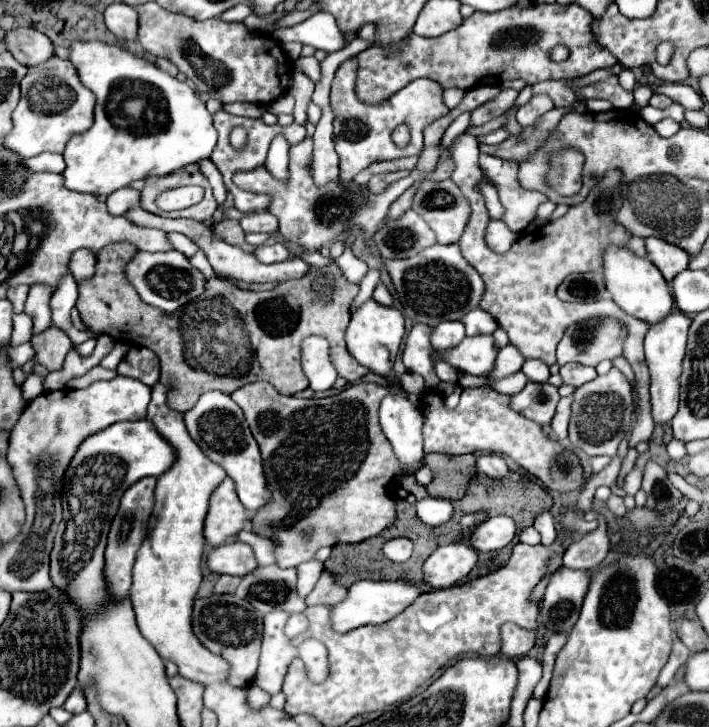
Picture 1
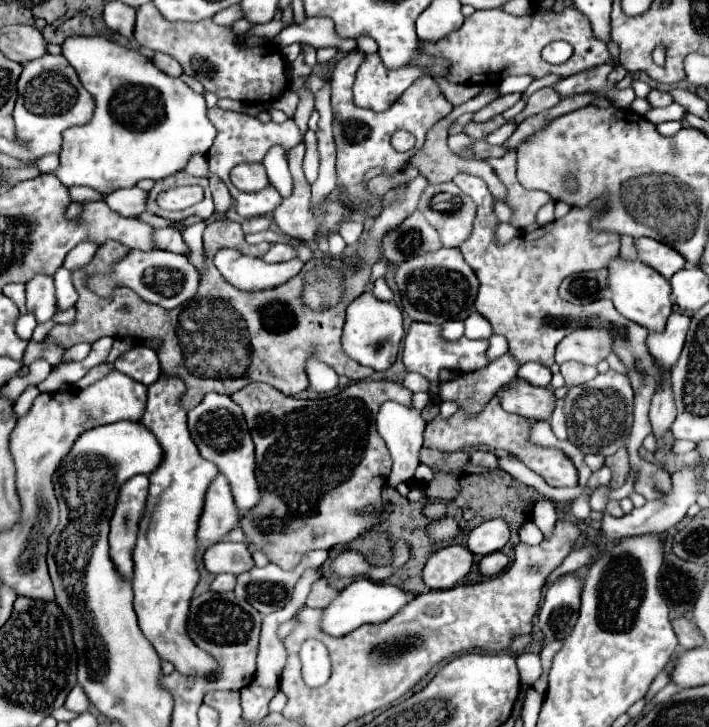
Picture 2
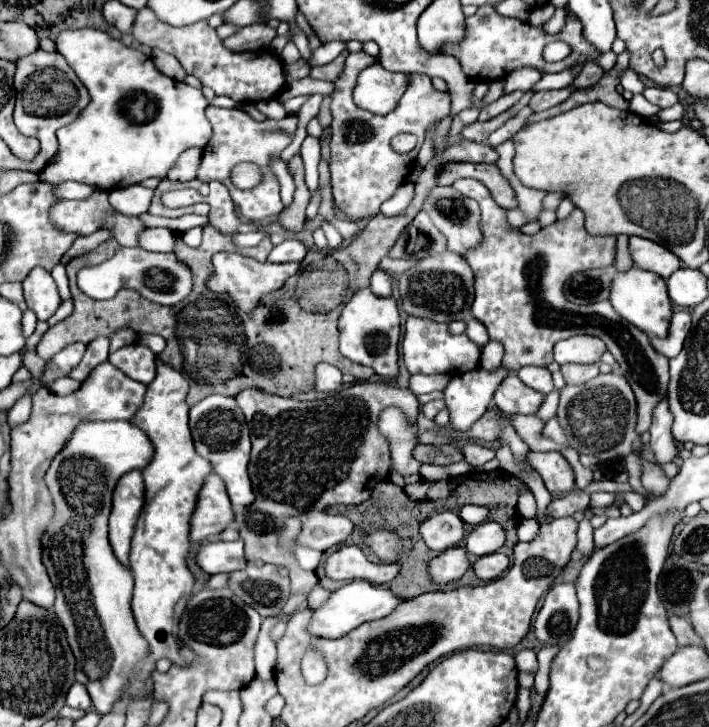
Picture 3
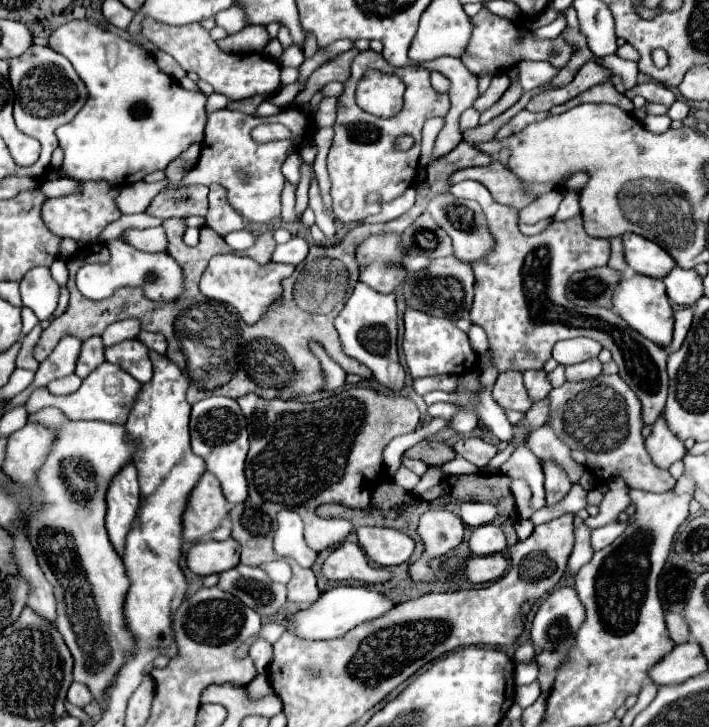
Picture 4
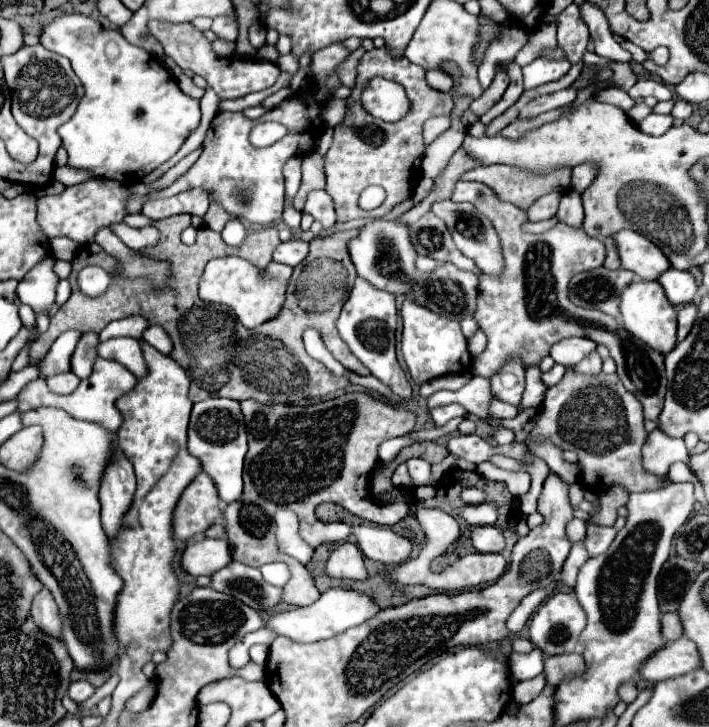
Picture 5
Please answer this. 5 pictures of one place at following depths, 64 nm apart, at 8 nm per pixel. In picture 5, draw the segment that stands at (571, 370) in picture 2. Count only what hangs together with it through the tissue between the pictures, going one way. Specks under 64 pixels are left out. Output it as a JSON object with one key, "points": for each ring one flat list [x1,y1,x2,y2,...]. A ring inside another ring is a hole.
{"points":[[592,352,588,354,580,364,574,366,576,372,582,372,582,374,598,374,602,372,602,358,598,352]]}

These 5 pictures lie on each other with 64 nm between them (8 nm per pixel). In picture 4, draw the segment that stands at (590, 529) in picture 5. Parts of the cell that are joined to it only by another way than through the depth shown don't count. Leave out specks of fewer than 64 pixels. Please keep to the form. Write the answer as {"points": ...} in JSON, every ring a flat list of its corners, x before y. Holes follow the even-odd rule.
{"points":[[614,522,614,524,608,524,608,526,602,526,602,528,596,528,592,530,592,550,598,552,602,548,606,548,608,544,612,544,624,530,626,530,628,524,620,524,620,522]]}

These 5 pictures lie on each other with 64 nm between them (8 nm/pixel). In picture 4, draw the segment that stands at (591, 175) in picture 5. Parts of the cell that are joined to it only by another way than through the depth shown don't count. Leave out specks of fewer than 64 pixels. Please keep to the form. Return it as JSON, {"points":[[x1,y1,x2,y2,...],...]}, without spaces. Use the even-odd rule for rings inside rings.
{"points":[[574,172,572,178,566,182,566,186,574,192,580,192,588,184,588,174,586,172]]}

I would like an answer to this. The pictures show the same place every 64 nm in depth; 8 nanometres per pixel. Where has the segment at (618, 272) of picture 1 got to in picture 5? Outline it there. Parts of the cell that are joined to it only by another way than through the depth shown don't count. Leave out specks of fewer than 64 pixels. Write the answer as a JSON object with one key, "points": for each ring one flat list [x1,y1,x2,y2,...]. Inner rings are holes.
{"points":[[632,282,620,296,620,312,622,312,622,322,628,332,644,340,650,348,654,348,660,354,668,354,676,346,676,310,674,306,666,300,664,290,660,288,658,282]]}

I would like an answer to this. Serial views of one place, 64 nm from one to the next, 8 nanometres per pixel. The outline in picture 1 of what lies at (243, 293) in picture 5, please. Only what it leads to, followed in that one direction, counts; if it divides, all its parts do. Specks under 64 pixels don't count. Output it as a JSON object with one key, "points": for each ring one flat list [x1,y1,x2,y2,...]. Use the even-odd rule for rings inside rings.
{"points":[[132,208,126,218,130,218,134,224,138,226,146,226,146,228,158,228,158,230,164,230,164,232,182,232,190,238,196,240,196,244,206,252,212,268,216,274,220,276,226,276,226,278,232,278,236,282,244,282,244,284,266,284,266,282,286,282,286,280,292,280,292,278,302,278,306,272,308,272,308,264,302,262,300,258,288,258,284,262,276,262,276,264,262,264,260,260,256,260,254,254,246,254,242,252,240,248,236,246,230,246,226,242,220,242,220,240,214,240,212,234,210,234,210,226,204,224,204,222,196,222,196,220,186,220,186,218,178,218,178,220,170,220,170,218,162,218,162,216,156,216,156,214,150,214,142,208]]}

